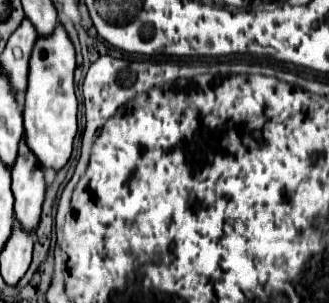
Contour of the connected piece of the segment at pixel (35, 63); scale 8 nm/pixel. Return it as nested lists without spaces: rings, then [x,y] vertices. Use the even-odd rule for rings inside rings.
[[[59,23],[49,37],[35,41],[29,59],[29,83],[25,93],[25,135],[27,145],[39,159],[41,167],[61,169],[71,157],[73,137],[77,133],[77,97],[75,97],[75,47],[67,29]]]

